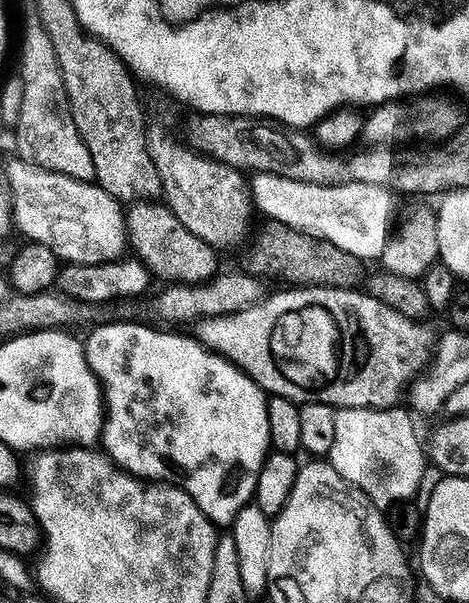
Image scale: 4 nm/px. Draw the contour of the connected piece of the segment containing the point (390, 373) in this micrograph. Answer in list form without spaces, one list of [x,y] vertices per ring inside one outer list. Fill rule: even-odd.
[[[293,285],[284,289],[286,290],[280,290],[277,294],[269,293],[253,306],[247,306],[233,314],[201,318],[194,326],[196,341],[201,342],[207,350],[221,354],[223,358],[233,362],[243,374],[249,374],[261,386],[264,378],[260,372],[260,362],[264,360],[268,322],[276,314],[282,314],[288,308],[306,306],[310,302],[322,302],[340,320],[344,320],[346,310],[356,310],[356,314],[360,314],[362,326],[356,320],[356,330],[350,338],[356,340],[358,344],[370,342],[376,354],[374,354],[374,364],[366,366],[366,370],[362,372],[362,394],[348,394],[346,409],[399,407],[402,402],[400,397],[403,399],[411,384],[425,373],[433,357],[434,334],[432,336],[432,330],[427,326],[429,323],[402,316],[402,312],[394,312],[390,304],[382,304],[382,300],[360,288]]]

